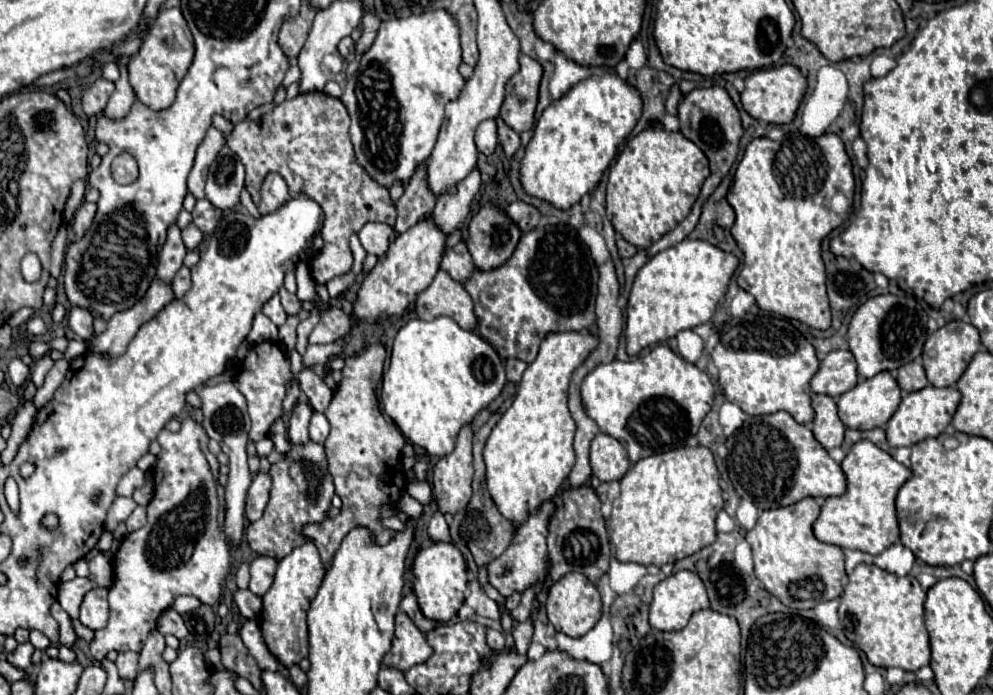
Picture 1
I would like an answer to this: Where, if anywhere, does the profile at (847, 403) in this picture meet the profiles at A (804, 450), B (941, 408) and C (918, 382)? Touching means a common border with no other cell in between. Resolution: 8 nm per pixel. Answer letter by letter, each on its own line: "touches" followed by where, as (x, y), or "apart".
A: apart
B: touches (894, 411)
C: touches (898, 384)

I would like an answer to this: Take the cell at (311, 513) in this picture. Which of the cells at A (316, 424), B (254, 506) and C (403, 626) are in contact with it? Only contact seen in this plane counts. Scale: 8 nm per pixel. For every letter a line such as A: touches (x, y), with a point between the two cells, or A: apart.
A: touches (316, 443)
B: touches (269, 498)
C: apart

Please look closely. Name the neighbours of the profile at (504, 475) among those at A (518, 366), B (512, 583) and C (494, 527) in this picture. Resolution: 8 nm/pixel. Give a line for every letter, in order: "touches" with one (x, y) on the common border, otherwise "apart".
A: touches (523, 374)
B: touches (523, 521)
C: touches (485, 478)

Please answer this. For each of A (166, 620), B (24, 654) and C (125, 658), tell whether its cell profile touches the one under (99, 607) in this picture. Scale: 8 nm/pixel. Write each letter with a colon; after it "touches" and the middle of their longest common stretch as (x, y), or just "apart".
A: apart
B: apart
C: apart

